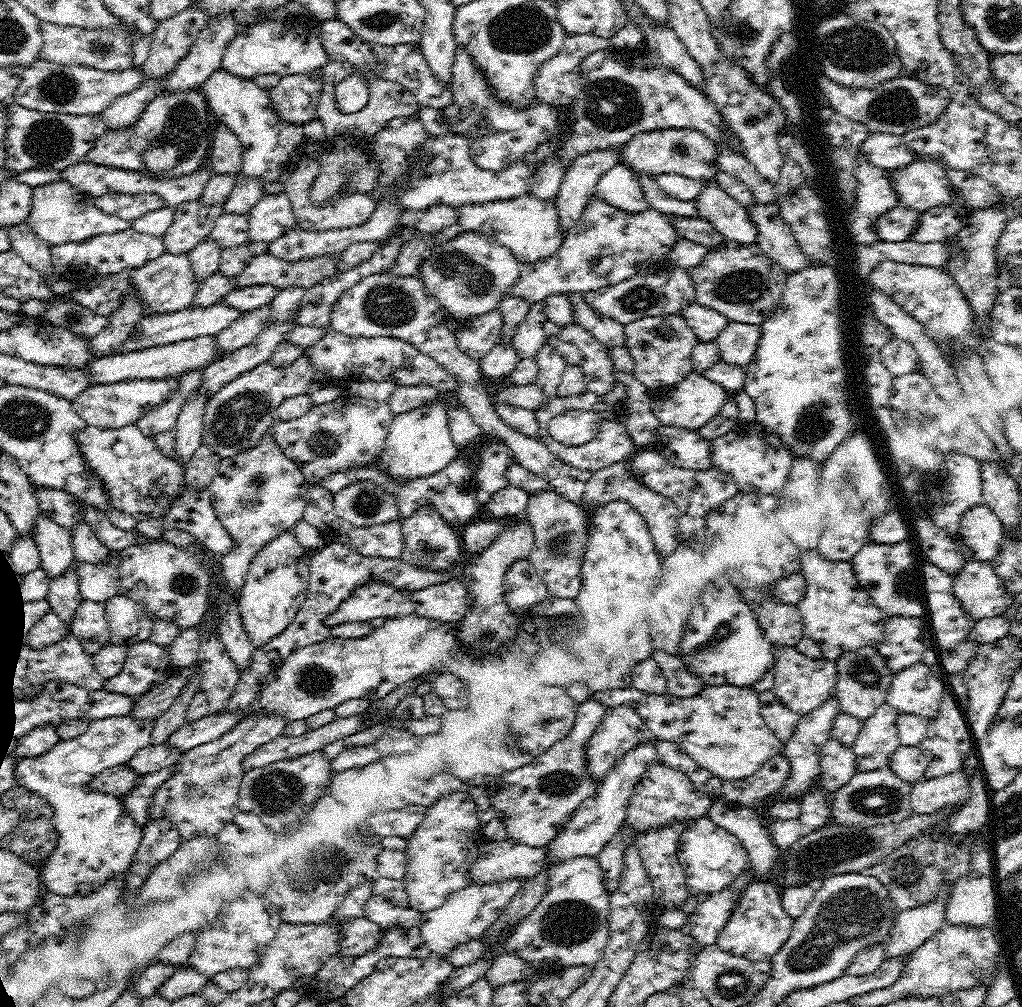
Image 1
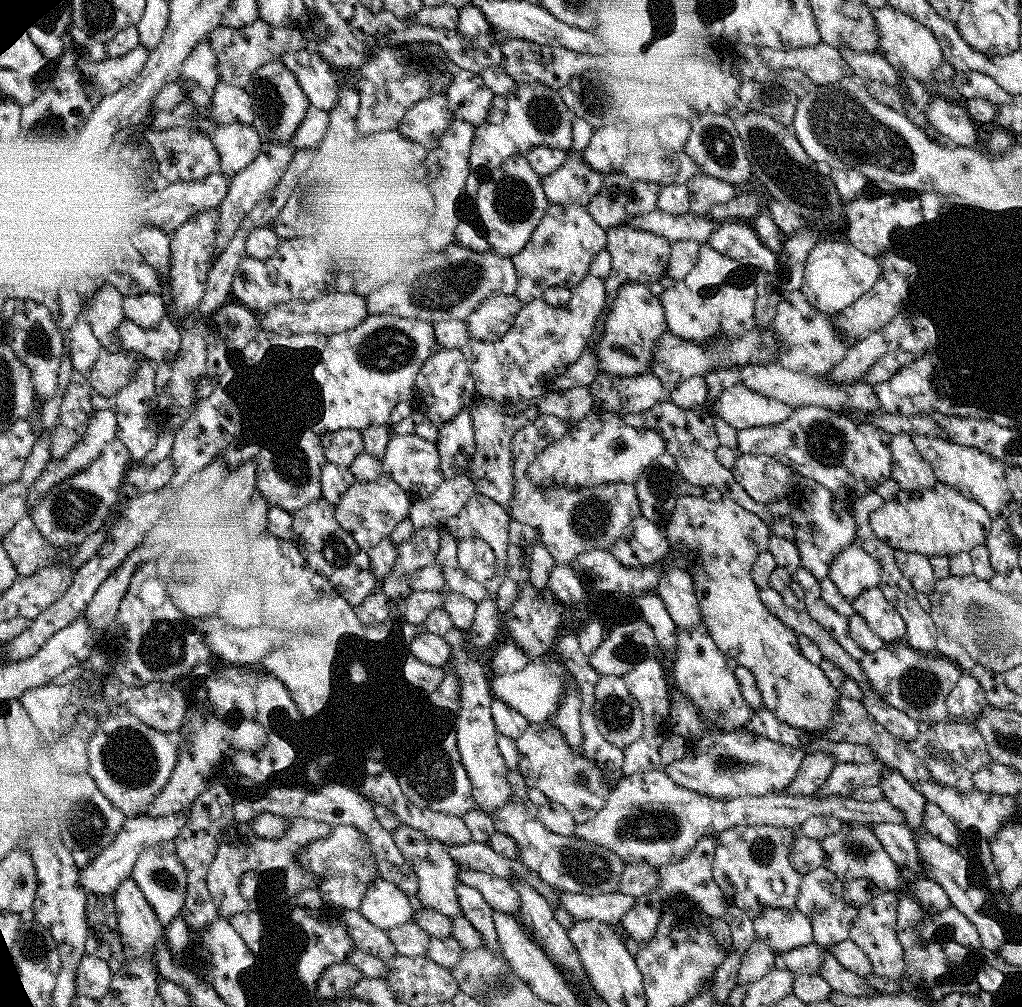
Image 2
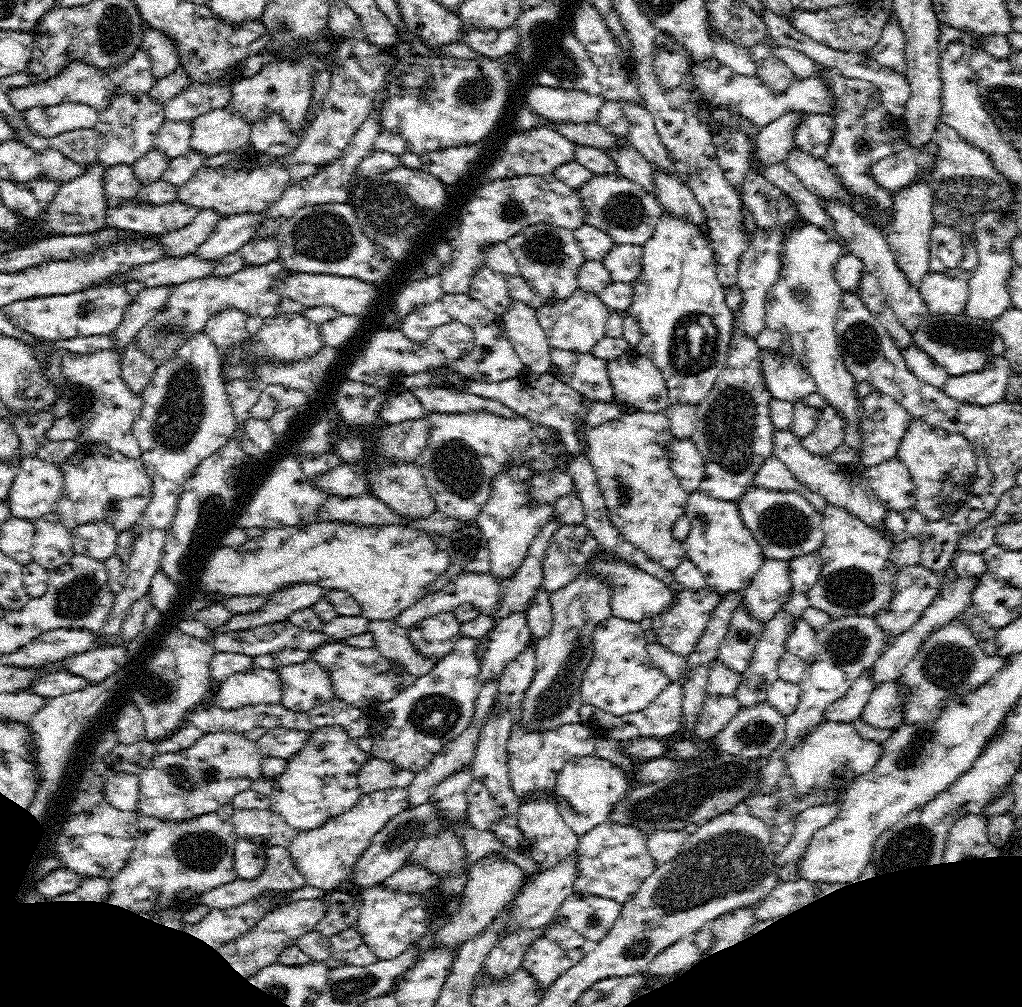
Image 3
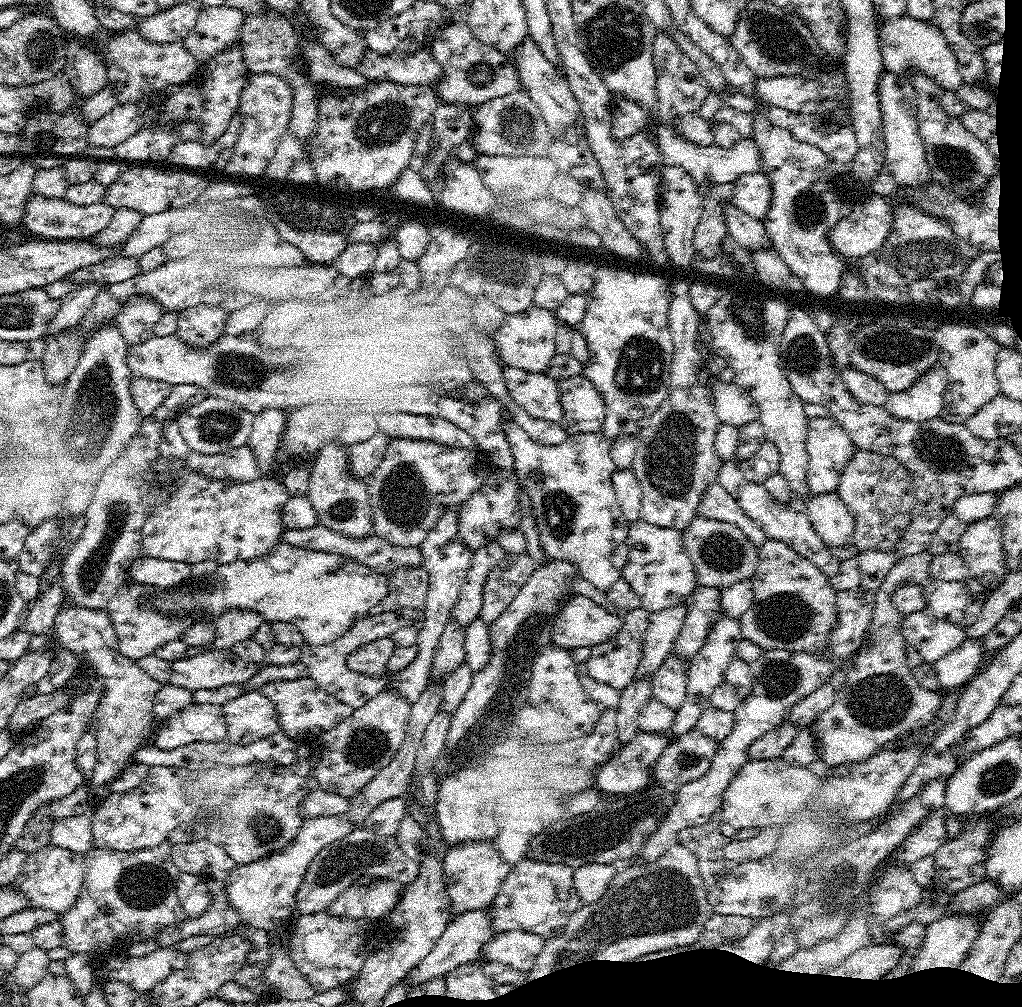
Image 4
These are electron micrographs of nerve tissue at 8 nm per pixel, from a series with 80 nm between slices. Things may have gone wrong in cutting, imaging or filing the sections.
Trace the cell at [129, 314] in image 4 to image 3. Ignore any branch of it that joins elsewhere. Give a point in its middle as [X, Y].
[228, 329]

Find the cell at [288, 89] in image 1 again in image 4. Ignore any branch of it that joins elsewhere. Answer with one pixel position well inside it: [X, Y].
[173, 25]

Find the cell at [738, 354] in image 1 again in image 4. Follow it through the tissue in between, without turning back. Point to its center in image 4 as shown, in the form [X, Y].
[580, 276]

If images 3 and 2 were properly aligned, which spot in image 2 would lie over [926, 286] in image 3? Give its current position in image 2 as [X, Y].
[237, 160]

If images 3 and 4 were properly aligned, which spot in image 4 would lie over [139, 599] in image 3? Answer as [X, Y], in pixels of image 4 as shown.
[41, 605]

